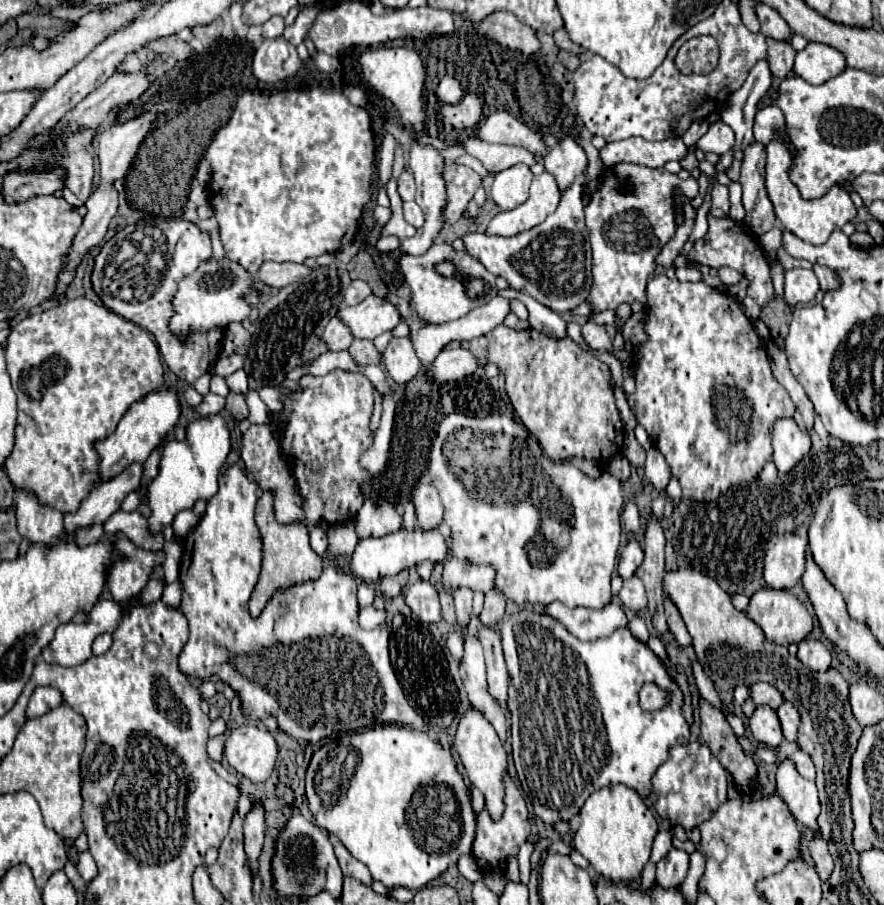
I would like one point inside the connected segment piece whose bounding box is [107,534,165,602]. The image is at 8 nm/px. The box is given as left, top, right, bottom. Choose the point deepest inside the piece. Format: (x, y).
(126, 578)

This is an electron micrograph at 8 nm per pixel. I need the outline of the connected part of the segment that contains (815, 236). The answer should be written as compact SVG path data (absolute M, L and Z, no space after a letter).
M775 136L767 144L767 194L769 194L769 200L773 202L775 216L783 224L783 228L793 232L797 238L815 246L825 244L835 228L843 228L847 222L851 222L857 216L857 208L853 206L853 200L841 186L833 186L829 194L817 200L799 198L797 188L791 184L787 176L789 166L791 166L791 154L785 148L785 144L779 140L779 136Z

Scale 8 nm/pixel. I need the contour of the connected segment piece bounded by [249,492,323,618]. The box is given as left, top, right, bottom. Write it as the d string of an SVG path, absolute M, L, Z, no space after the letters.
M265 492L259 500L257 500L257 510L255 510L255 524L259 528L259 536L263 542L263 564L261 564L261 576L259 582L251 594L249 600L249 612L253 618L257 618L263 608L267 606L267 602L271 600L271 596L277 590L283 588L291 588L295 584L301 582L309 582L309 580L317 580L323 568L321 556L315 554L309 546L309 534L307 528L303 524L279 524L273 516L273 496L271 492Z

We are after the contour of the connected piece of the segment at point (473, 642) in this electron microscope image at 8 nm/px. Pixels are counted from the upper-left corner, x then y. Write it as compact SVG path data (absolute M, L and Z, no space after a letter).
M467 636L463 642L463 656L459 658L459 674L463 678L471 704L475 708L479 708L483 712L483 716L487 716L487 720L497 730L497 736L501 740L505 740L505 728L507 728L505 712L499 708L499 704L487 692L483 648L475 636Z

